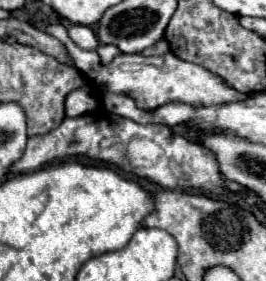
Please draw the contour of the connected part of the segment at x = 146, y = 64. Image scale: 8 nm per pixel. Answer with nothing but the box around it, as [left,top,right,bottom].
[46,23,248,111]

